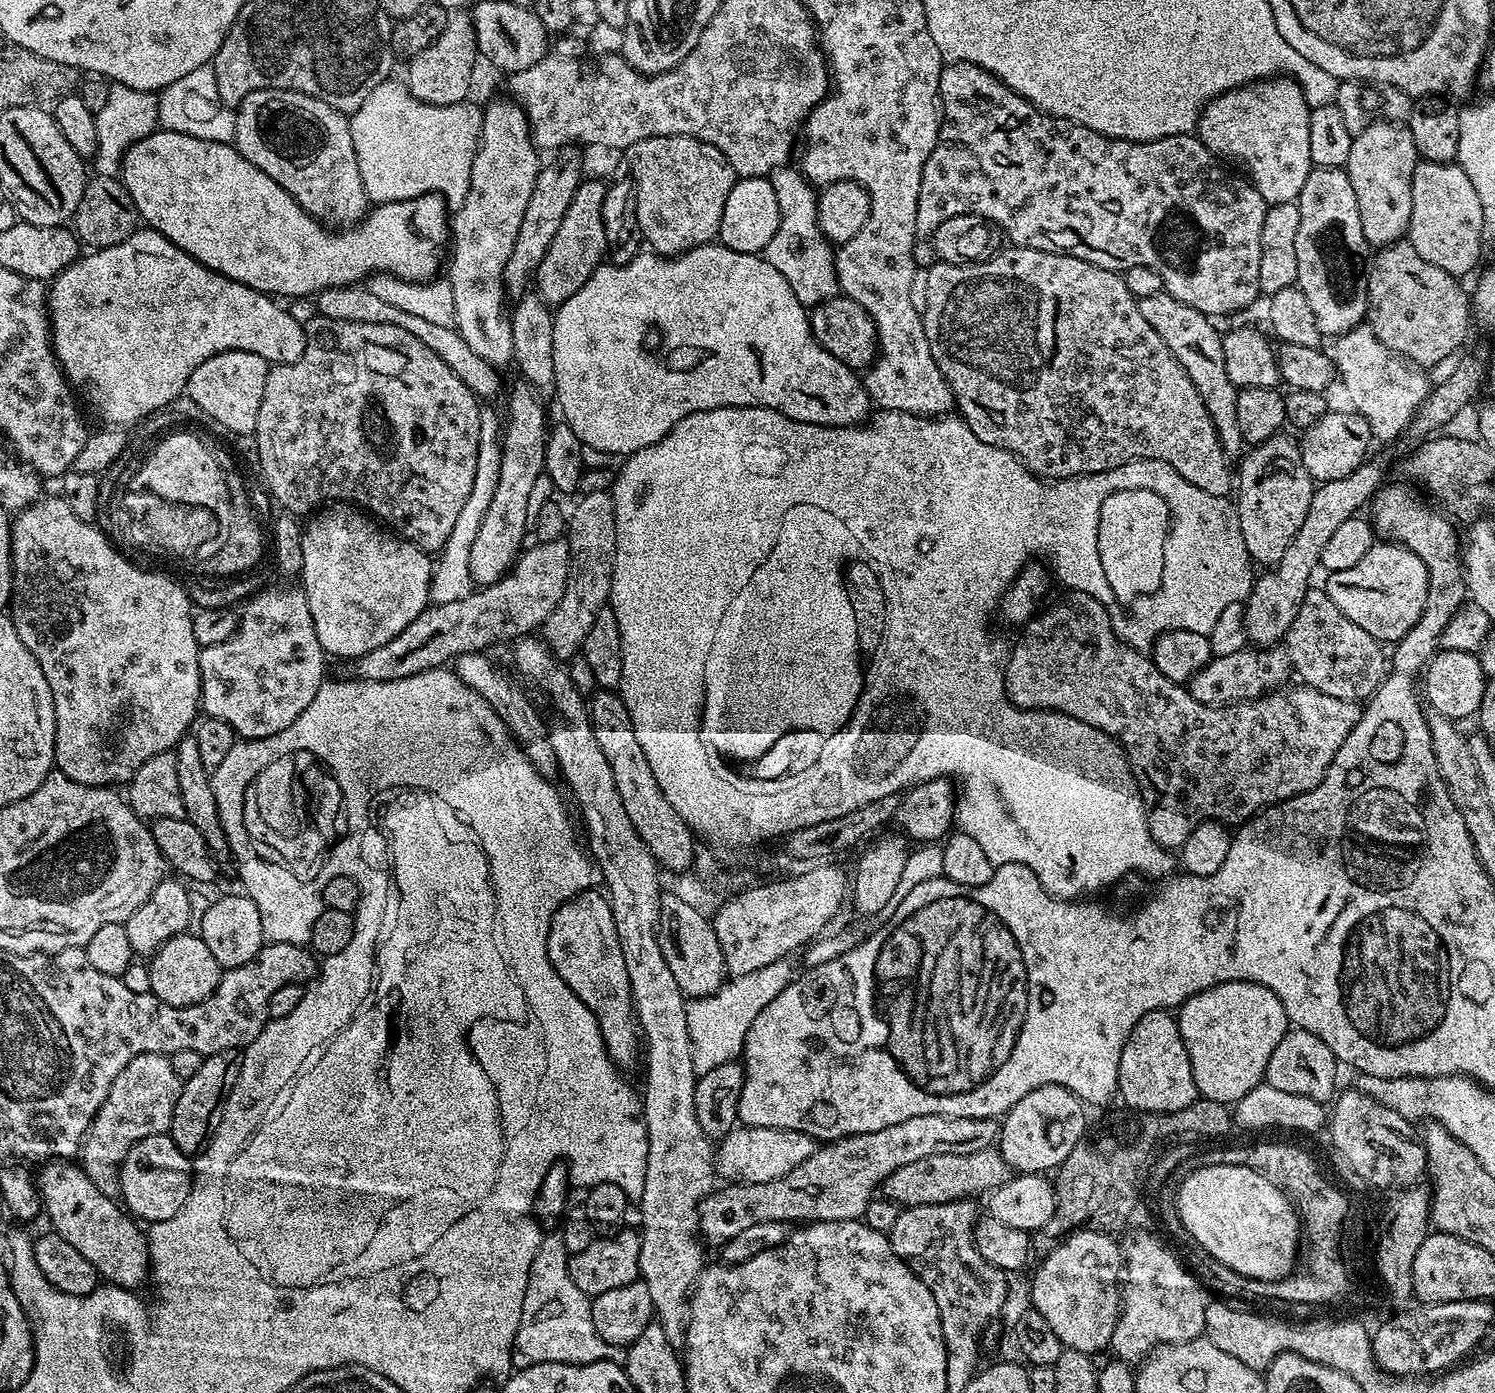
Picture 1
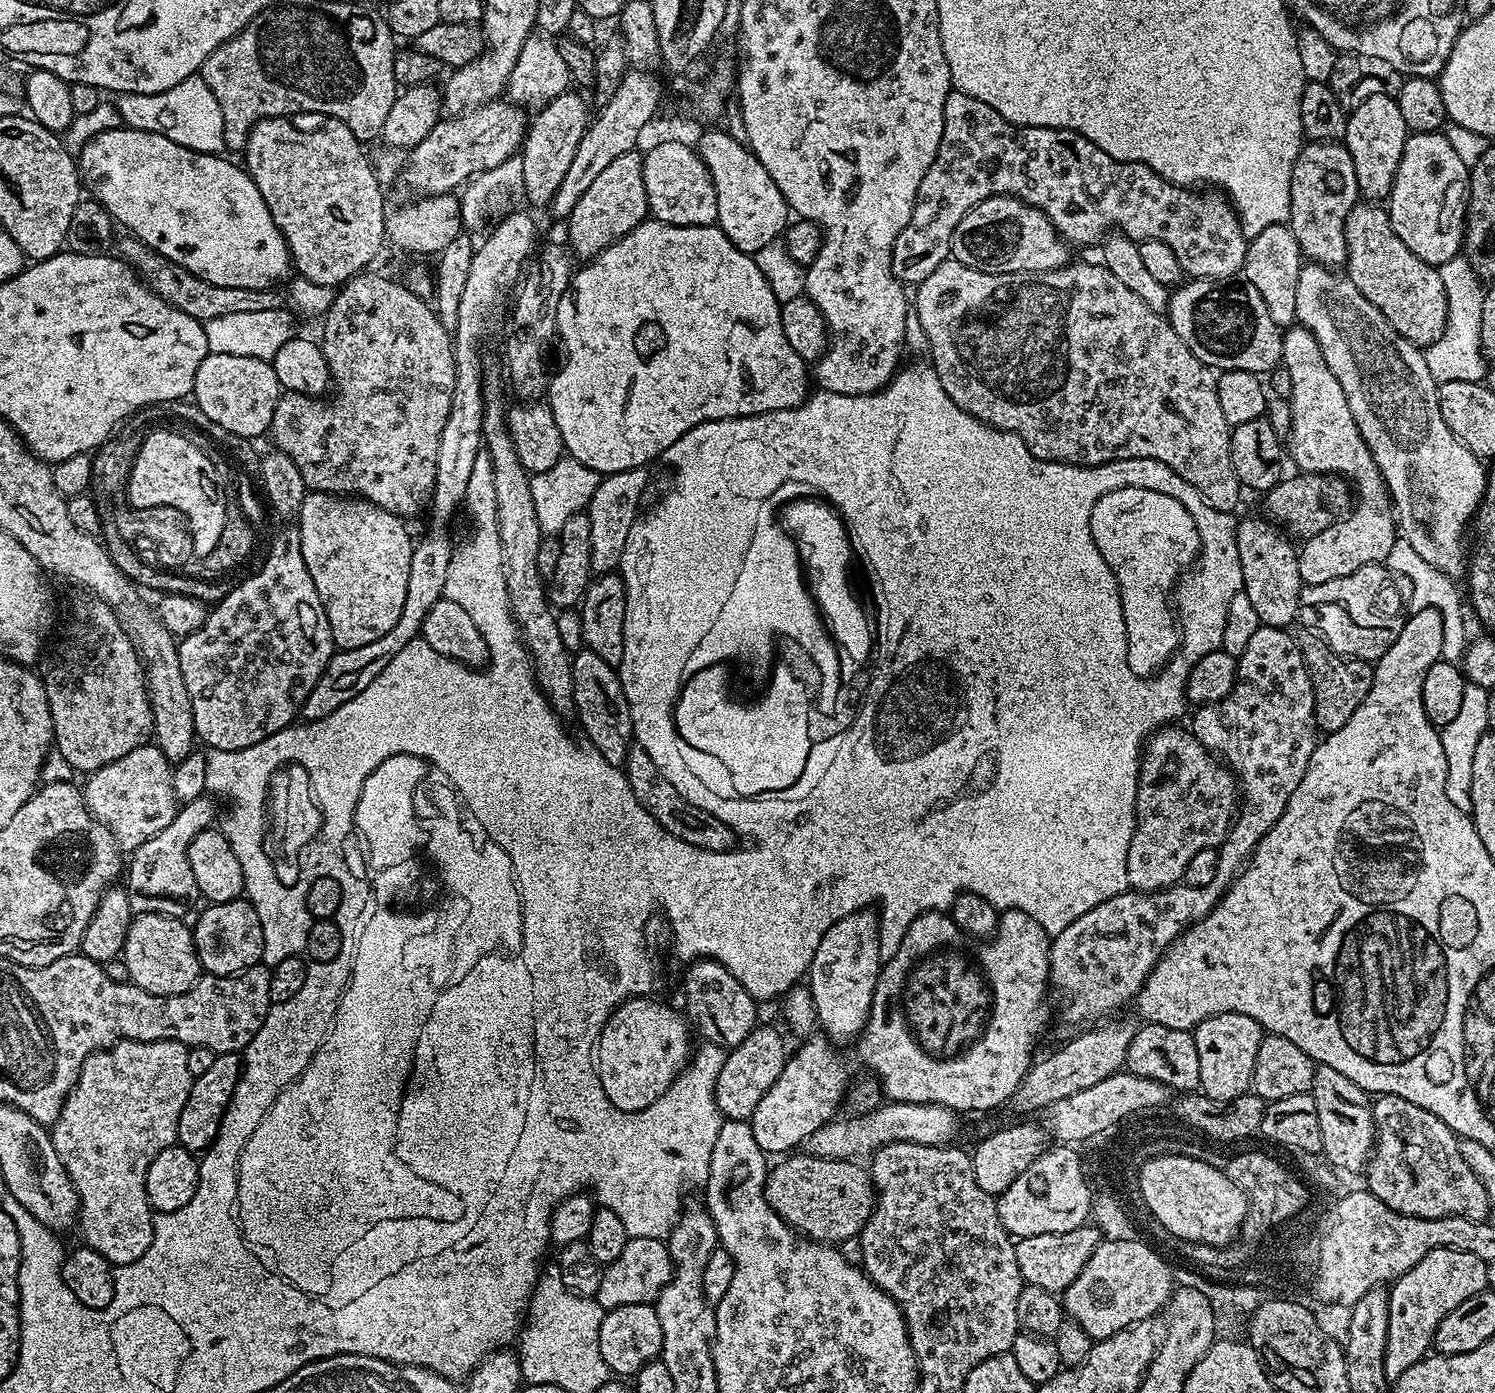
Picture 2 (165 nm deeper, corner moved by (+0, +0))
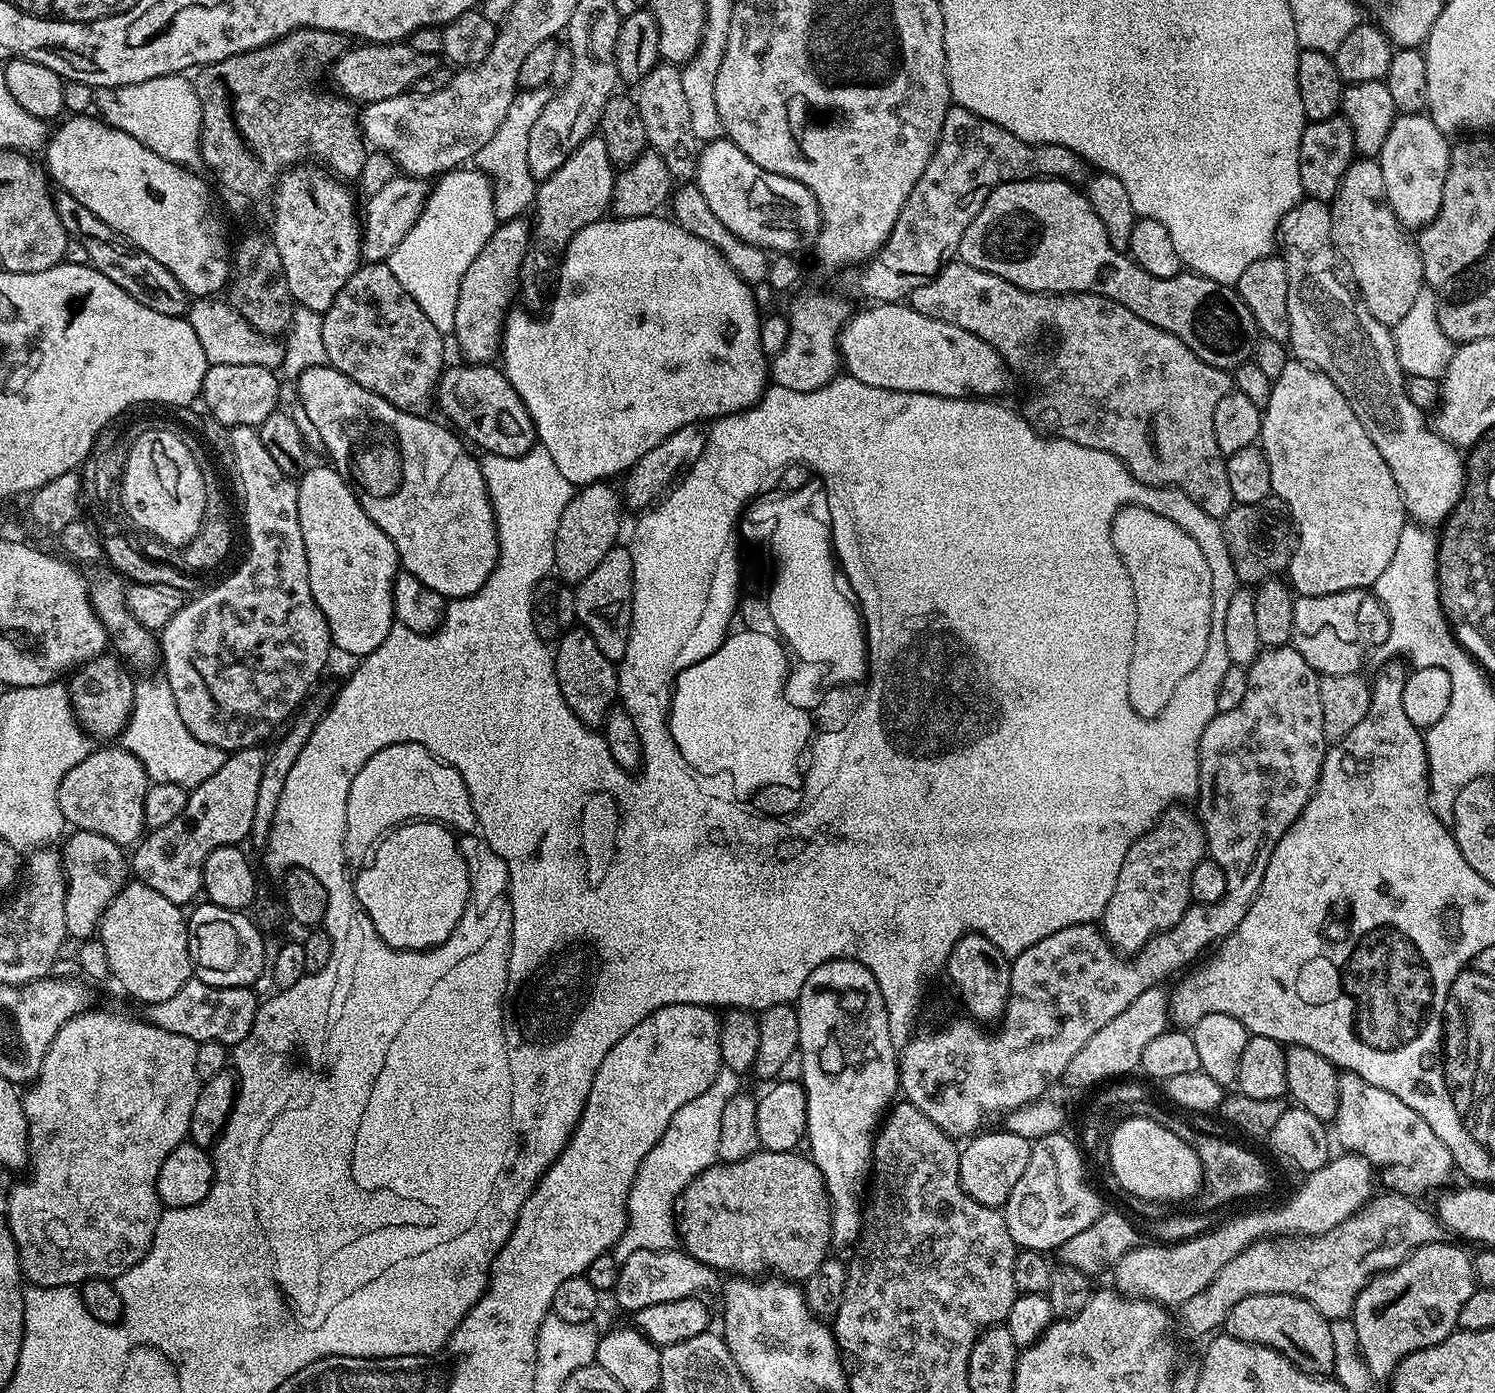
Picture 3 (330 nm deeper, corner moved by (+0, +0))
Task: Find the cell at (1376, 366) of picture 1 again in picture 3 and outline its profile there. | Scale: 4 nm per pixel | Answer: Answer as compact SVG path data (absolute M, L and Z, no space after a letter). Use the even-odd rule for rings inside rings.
M1301 199L1280 219L1278 244L1288 275L1286 310L1290 314L1290 334L1287 343L1291 355L1311 368L1324 372L1326 378L1330 378L1330 382L1342 390L1346 402L1350 402L1354 414L1358 414L1358 422L1362 422L1366 434L1370 434L1370 442L1374 442L1374 446L1378 446L1378 454L1386 458L1386 466L1390 466L1390 474L1400 491L1405 513L1420 524L1443 525L1464 493L1465 457L1461 449L1443 440L1435 427L1430 426L1429 421L1428 424L1424 421L1425 409L1416 406L1408 397L1406 374L1398 360L1393 329L1370 314L1354 291L1349 273L1342 267L1340 253L1332 241L1331 207L1322 200Z

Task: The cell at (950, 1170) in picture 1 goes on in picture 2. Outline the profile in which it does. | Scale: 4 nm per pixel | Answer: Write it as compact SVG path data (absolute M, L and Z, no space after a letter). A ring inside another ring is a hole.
M788 1154L780 1160L771 1165L770 1171L768 1173L768 1180L764 1183L764 1197L767 1198L769 1206L775 1210L778 1215L780 1215L790 1227L799 1232L801 1236L806 1236L810 1240L819 1240L821 1244L831 1244L833 1246L843 1245L843 1240L848 1240L851 1238L859 1237L860 1231L866 1226L866 1222L870 1218L870 1214L874 1210L876 1205L876 1187L872 1185L872 1177L870 1175L869 1169L864 1168L863 1163L857 1162L856 1160L831 1160L830 1158L818 1158L817 1156L809 1156L807 1154Z

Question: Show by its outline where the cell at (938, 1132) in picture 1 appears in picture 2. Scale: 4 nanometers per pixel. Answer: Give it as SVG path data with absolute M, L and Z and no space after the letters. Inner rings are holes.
M1135 1019L1111 1020L1089 1027L1092 1028L1089 1032L1066 1041L1057 1052L1052 1052L1041 1060L1039 1057L1014 1090L1010 1108L1016 1112L1034 1112L1038 1108L1046 1110L1054 1102L1070 1098L1070 1094L1078 1094L1078 1090L1086 1090L1086 1086L1094 1086L1102 1082L1102 1078L1110 1078L1110 1074L1121 1071L1128 1059L1130 1042L1138 1024ZM1108 1022L1109 1024L1104 1024Z

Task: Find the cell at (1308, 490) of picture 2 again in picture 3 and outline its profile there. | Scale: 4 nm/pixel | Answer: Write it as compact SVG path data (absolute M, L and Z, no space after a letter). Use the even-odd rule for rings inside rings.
M1269 498L1253 504L1236 504L1223 516L1222 523L1236 579L1241 585L1259 586L1287 569L1296 549L1296 526L1283 500Z

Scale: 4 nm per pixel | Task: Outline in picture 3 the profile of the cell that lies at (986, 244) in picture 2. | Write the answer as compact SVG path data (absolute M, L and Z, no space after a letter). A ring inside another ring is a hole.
M1037 178L1035 180L1010 180L1000 184L994 191L988 195L986 202L982 206L982 210L978 210L978 214L966 226L966 230L960 239L959 259L965 264L974 266L978 270L982 270L986 274L994 274L998 278L1002 278L1006 282L1010 282L1014 286L1018 286L1027 292L1042 292L1045 294L1071 294L1074 292L1089 292L1090 294L1098 294L1110 298L1114 302L1118 302L1122 306L1126 306L1126 310L1134 310L1134 314L1138 314L1138 318L1142 318L1146 322L1150 322L1154 326L1158 326L1162 330L1166 330L1170 334L1174 334L1182 342L1186 342L1186 346L1190 346L1190 350L1194 350L1194 354L1198 354L1198 358L1202 358L1202 362L1206 362L1215 368L1225 370L1234 370L1239 364L1247 364L1252 359L1252 352L1256 348L1258 339L1258 329L1254 322L1254 314L1250 314L1250 306L1246 306L1246 302L1236 293L1235 287L1231 284L1219 284L1213 280L1208 280L1204 276L1198 276L1191 270L1181 271L1180 275L1174 278L1154 278L1154 274L1146 274L1146 270L1142 270L1133 262L1127 251L1115 248L1110 242L1110 238L1106 234L1106 226L1102 226L1102 218L1098 218L1098 214L1094 214L1094 210L1090 206L1087 195L1083 191L1076 189L1075 183L1059 178Z

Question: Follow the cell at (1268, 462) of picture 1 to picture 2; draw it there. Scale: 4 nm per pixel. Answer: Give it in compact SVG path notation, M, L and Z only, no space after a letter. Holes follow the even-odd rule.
M1260 516L1241 519L1236 526L1238 558L1242 562L1244 583L1242 590L1254 605L1263 627L1287 629L1292 626L1288 624L1297 623L1300 615L1302 581L1298 570L1298 548L1271 519Z

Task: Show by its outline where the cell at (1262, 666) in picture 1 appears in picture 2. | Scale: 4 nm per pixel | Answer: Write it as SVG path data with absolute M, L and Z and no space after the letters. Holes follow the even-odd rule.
M1263 626L1258 630L1254 630L1254 635L1250 638L1249 645L1246 646L1246 650L1236 661L1236 685L1230 690L1230 694L1226 694L1226 698L1222 698L1213 704L1199 705L1193 711L1196 713L1192 716L1192 724L1190 723L1192 735L1196 736L1198 742L1202 742L1202 746L1206 746L1209 752L1215 754L1223 761L1228 771L1232 773L1239 788L1238 815L1233 819L1232 827L1228 829L1228 832L1224 836L1224 841L1218 845L1218 874L1214 874L1214 882L1210 882L1210 886L1190 886L1181 882L1163 892L1137 892L1135 890L1120 892L1114 898L1106 898L1106 902L1098 902L1098 906L1094 906L1094 910L1086 910L1086 914L1082 914L1082 918L1074 918L1074 922L1070 922L1070 926L1066 926L1066 930L1062 930L1057 936L1051 937L1048 949L1048 979L1054 985L1055 991L1056 988L1060 991L1060 1016L1066 1023L1080 1024L1083 1020L1096 1022L1112 1014L1107 1014L1107 1012L1112 1012L1115 1008L1122 1007L1127 1000L1129 1003L1136 993L1140 991L1140 987L1146 982L1146 978L1154 970L1154 966L1160 961L1161 956L1164 955L1168 947L1191 924L1198 923L1202 918L1206 918L1210 914L1210 910L1214 910L1214 906L1223 898L1224 892L1232 885L1232 881L1244 871L1244 866L1247 864L1248 859L1252 857L1252 851L1256 849L1258 842L1262 842L1262 838L1276 825L1278 818L1282 818L1282 814L1290 802L1290 794L1294 794L1294 790L1298 790L1298 782L1302 782L1302 778L1306 774L1306 766L1310 762L1310 758L1314 754L1318 743L1316 695L1312 689L1312 679L1308 673L1308 664L1302 658L1300 647L1296 645L1296 636L1290 633L1291 631L1282 628L1265 628Z

